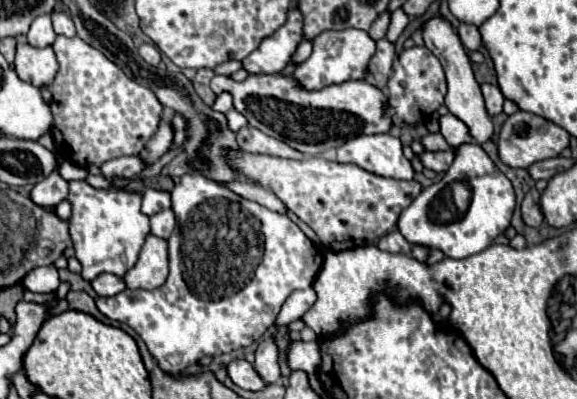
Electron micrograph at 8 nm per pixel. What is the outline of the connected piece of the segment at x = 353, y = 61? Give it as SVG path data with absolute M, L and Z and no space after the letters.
M342 29L342 31L328 31L320 33L320 37L314 39L314 51L312 55L298 65L294 71L294 77L298 83L306 89L322 89L330 83L344 83L348 79L364 79L366 67L370 57L376 51L374 39L368 35L368 31L362 29Z

